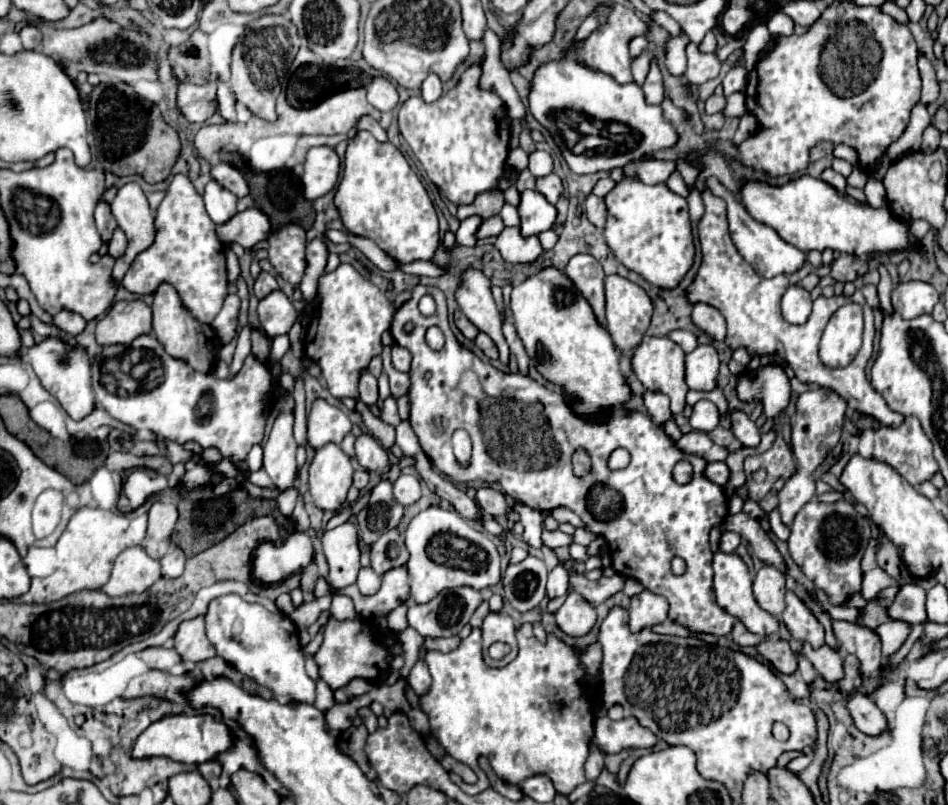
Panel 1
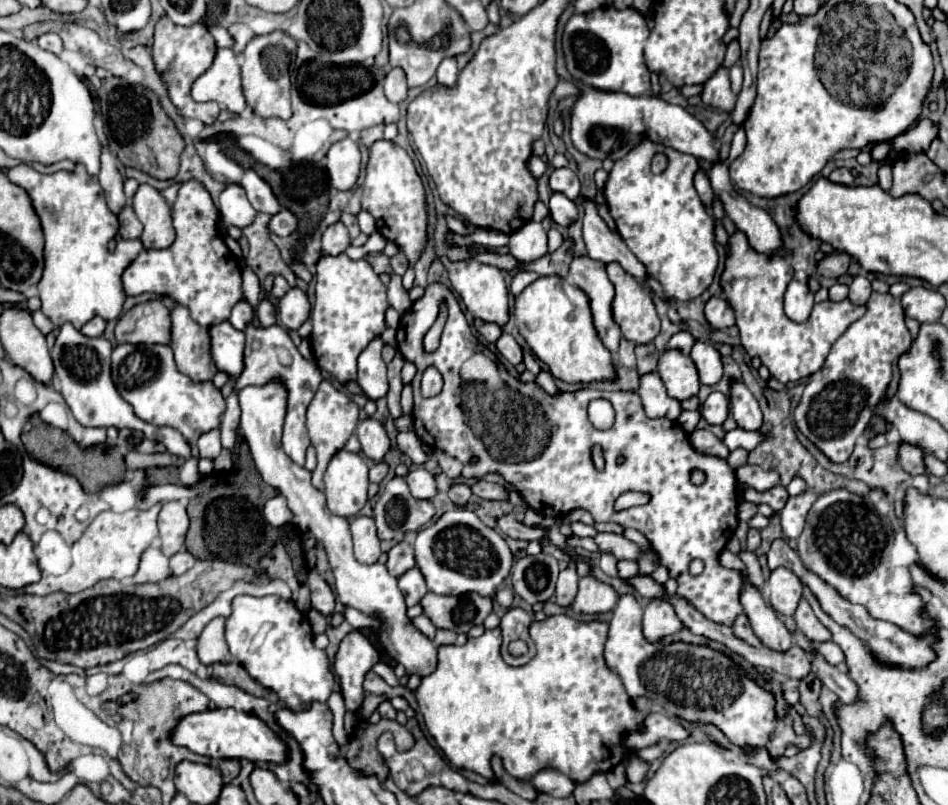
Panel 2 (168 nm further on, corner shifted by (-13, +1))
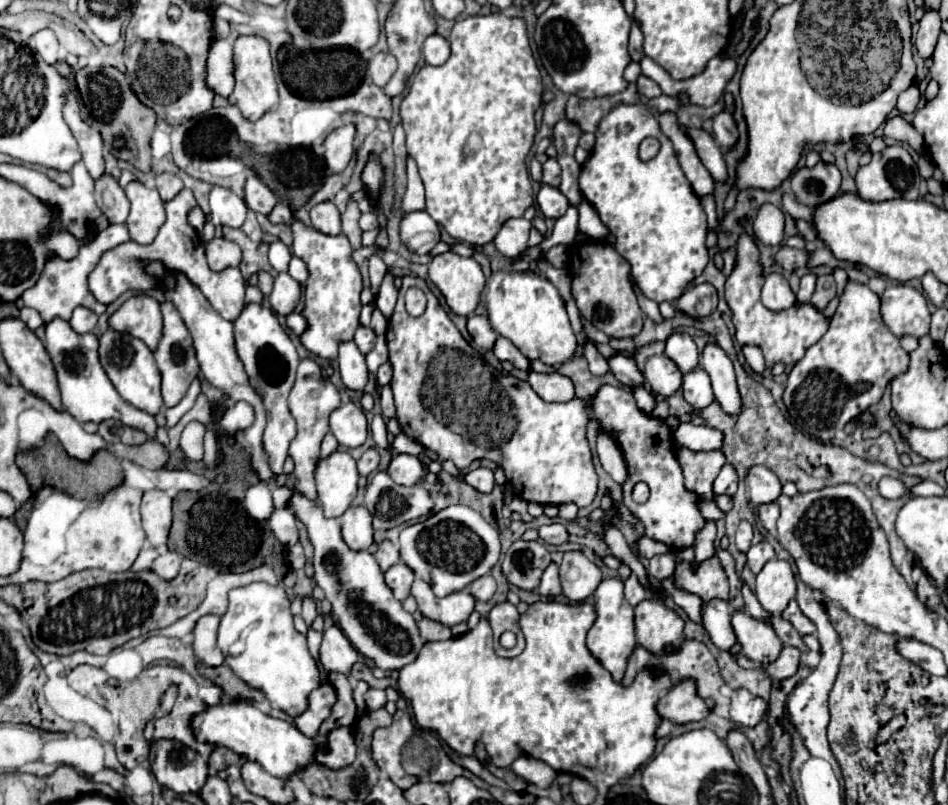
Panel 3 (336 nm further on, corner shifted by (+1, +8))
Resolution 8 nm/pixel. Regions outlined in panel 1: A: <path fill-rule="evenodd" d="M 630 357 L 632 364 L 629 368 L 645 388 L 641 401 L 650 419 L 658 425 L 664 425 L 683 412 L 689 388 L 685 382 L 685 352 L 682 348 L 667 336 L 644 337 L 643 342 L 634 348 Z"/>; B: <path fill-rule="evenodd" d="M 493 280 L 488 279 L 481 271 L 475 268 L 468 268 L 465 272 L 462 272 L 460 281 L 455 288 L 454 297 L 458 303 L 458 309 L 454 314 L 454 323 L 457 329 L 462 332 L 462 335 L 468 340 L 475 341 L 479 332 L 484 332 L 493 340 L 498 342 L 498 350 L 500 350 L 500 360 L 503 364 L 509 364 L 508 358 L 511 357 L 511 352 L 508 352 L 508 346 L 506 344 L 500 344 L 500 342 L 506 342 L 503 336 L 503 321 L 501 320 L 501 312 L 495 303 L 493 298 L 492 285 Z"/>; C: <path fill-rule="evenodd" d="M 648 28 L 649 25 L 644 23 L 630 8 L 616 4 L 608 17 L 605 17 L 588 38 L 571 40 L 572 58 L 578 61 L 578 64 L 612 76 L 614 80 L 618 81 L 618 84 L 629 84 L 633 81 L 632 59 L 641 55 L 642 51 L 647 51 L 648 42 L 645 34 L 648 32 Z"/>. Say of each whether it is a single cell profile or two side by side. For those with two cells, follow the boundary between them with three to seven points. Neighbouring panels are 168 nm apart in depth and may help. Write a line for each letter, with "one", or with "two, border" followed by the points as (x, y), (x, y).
A: two, border (645, 390), (661, 391), (670, 402), (669, 410), (673, 417)
B: two, border (458, 309), (468, 320), (479, 331)
C: two, border (644, 36), (634, 36), (627, 43), (629, 54), (632, 58)

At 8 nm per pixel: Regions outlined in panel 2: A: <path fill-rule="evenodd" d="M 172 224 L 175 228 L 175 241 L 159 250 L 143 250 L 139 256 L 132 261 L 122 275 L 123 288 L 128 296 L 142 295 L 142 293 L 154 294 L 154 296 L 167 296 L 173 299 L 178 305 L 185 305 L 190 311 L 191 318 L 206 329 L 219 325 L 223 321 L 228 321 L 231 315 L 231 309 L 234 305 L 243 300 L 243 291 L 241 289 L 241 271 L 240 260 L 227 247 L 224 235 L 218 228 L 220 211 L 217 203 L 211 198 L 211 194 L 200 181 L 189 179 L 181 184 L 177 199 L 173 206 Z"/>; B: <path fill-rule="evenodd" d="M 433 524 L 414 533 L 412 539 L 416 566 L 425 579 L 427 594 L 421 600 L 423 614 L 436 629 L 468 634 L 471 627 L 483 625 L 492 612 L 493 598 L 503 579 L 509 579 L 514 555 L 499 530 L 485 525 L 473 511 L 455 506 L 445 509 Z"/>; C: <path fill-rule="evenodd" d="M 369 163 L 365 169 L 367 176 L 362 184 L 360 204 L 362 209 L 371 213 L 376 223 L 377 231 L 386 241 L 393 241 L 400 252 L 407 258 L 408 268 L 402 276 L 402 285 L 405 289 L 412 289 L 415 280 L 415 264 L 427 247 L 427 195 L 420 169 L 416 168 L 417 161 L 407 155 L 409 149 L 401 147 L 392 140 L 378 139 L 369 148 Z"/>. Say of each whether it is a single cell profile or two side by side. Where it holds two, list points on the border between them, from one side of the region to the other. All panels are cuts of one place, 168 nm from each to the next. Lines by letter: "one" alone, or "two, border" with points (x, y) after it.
A: one
B: two, border (428, 591), (444, 595), (473, 591), (492, 599)
C: one

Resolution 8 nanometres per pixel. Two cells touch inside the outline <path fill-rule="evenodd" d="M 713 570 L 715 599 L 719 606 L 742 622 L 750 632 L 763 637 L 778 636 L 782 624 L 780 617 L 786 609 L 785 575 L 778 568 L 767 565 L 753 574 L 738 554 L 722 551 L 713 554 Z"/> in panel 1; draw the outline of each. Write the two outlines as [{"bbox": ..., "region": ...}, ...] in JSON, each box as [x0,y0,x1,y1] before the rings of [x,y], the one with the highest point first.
[{"bbox":[713,552,782,637],"region":[[[715,552],[713,570],[715,599],[719,606],[734,616],[737,621],[742,622],[750,632],[763,637],[778,636],[779,627],[782,624],[780,618],[769,614],[756,602],[755,596],[753,596],[753,572],[742,561],[742,558],[735,553]]]},{"bbox":[753,565,786,618],"region":[[[764,565],[753,576],[753,596],[756,602],[766,612],[780,618],[786,609],[785,575],[774,566]]]}]

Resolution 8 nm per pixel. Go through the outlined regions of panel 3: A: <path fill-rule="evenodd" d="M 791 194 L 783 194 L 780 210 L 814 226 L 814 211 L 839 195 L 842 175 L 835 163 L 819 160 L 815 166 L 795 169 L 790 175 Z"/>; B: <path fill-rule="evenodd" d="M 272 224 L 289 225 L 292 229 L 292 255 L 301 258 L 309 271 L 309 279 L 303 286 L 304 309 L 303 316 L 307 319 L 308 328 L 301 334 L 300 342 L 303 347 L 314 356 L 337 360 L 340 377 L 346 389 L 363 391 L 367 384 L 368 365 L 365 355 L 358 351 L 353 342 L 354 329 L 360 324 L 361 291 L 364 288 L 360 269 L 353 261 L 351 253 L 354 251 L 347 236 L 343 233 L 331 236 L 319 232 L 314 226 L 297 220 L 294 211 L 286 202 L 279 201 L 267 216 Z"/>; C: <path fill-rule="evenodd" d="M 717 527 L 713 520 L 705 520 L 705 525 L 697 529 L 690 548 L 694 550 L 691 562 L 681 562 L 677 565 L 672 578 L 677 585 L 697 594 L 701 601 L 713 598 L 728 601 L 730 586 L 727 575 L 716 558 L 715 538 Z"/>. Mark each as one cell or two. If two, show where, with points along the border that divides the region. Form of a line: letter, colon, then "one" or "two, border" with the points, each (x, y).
A: two, border (791, 194), (802, 204), (814, 210)
B: two, border (352, 340), (343, 341), (337, 347), (336, 359)
C: two, border (715, 557), (709, 557), (694, 567), (689, 563)

